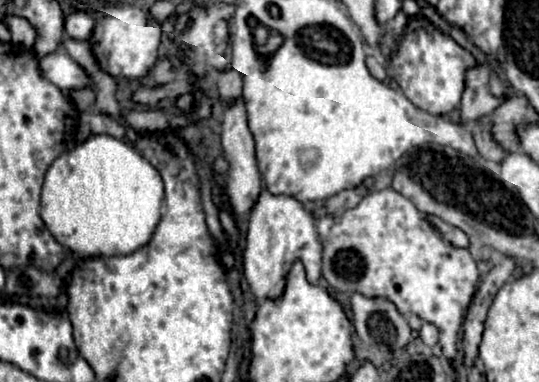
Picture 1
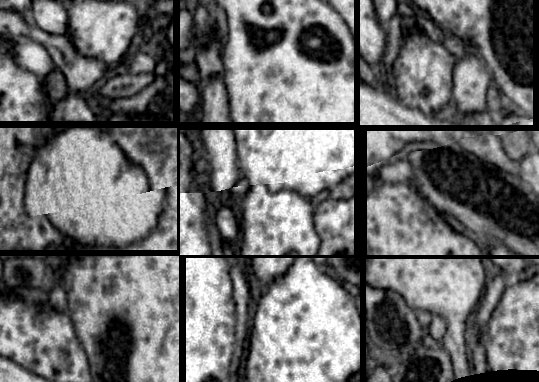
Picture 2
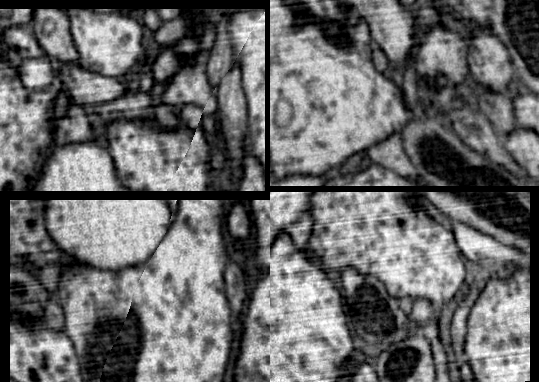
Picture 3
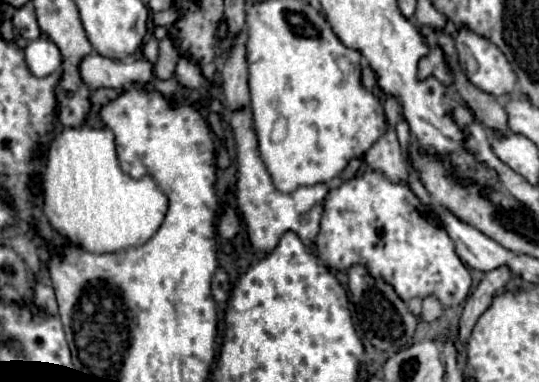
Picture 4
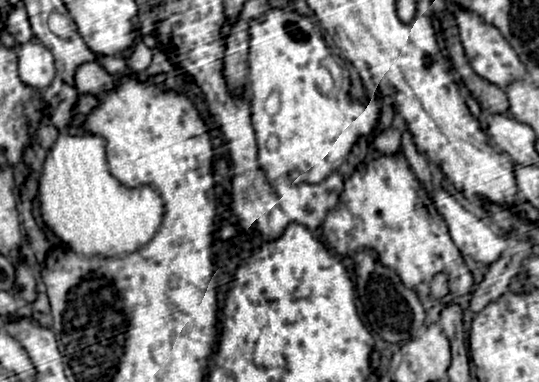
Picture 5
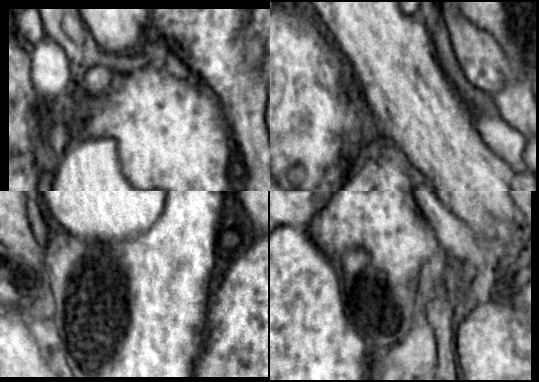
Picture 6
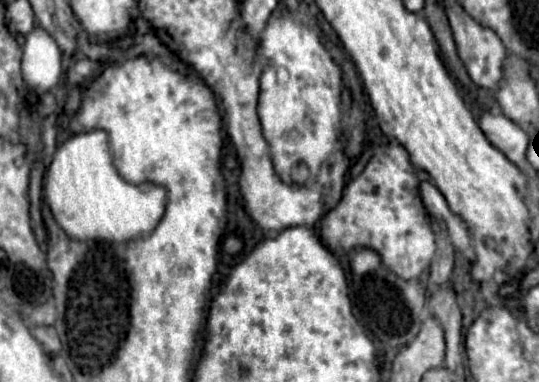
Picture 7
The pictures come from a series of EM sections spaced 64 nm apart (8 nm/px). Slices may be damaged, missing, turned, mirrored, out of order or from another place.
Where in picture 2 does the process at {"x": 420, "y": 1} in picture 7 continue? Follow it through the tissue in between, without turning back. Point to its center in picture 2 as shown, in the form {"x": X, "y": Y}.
{"x": 386, "y": 6}

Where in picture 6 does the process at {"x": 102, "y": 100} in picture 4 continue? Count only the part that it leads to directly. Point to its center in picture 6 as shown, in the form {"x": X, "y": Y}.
{"x": 90, "y": 105}

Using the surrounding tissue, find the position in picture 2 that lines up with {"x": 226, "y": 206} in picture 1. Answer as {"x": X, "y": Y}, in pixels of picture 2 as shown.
{"x": 221, "y": 203}

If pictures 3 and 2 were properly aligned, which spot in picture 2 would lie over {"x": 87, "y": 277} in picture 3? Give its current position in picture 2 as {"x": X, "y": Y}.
{"x": 89, "y": 261}

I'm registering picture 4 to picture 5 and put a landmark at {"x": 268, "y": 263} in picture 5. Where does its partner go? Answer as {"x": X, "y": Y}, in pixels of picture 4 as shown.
{"x": 263, "y": 270}

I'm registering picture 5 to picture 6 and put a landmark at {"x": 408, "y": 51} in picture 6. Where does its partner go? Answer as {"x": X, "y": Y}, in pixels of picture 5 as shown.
{"x": 416, "y": 42}

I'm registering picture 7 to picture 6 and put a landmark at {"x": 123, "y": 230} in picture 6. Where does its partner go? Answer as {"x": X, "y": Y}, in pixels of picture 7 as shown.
{"x": 125, "y": 236}

